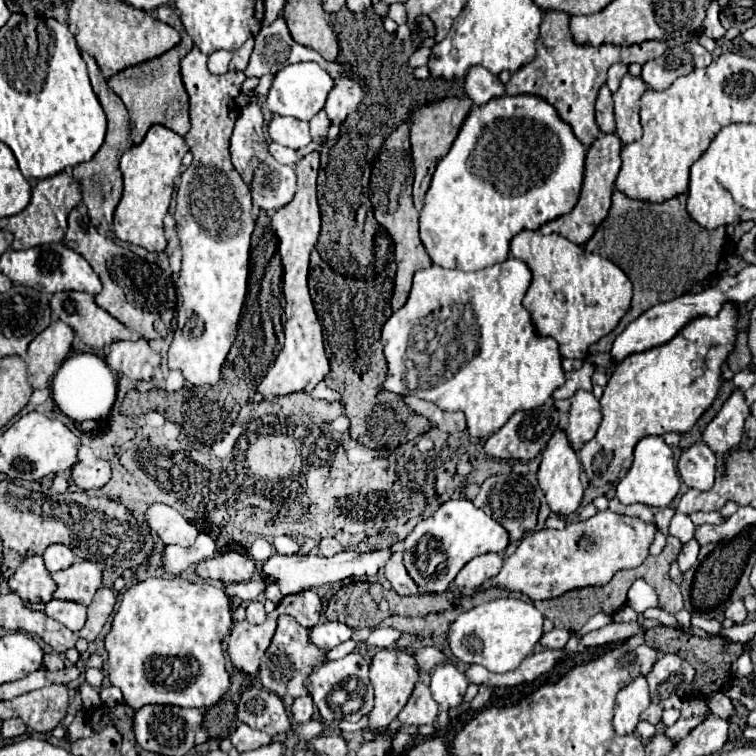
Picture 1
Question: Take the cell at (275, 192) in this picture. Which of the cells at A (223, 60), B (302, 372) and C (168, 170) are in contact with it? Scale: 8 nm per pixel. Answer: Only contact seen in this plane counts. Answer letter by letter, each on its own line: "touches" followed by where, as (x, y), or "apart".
A: apart
B: touches (293, 194)
C: apart

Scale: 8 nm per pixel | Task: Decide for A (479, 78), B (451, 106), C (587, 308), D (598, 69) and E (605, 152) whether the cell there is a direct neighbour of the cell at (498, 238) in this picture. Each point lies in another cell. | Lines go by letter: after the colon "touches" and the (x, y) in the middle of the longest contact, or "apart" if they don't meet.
A: touches (489, 100)
B: touches (446, 153)
C: touches (515, 235)
D: touches (555, 109)
E: touches (578, 197)

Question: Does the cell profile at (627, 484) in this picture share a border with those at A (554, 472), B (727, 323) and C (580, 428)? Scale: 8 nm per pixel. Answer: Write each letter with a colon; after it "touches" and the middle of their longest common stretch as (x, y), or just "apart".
A: apart
B: touches (632, 453)
C: apart

